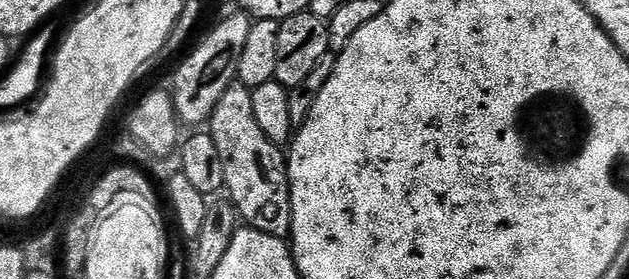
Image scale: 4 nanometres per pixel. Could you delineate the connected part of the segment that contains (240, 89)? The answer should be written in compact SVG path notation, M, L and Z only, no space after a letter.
M236 81L217 101L217 109L213 109L209 120L209 134L213 137L213 145L217 145L217 153L221 153L221 169L225 169L225 195L233 204L240 220L250 230L269 233L278 239L287 239L291 233L291 190L287 180L287 160L280 144L269 141L265 133L257 125L257 117L253 117L252 88Z

